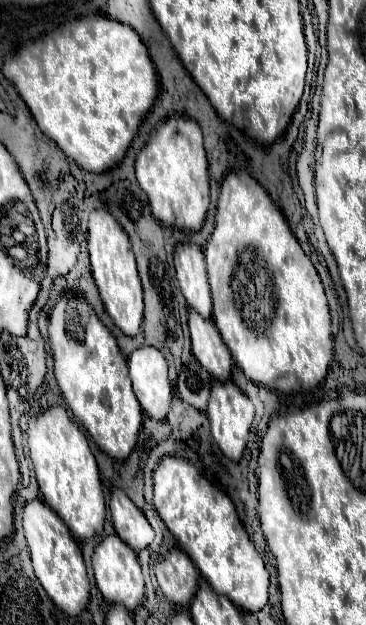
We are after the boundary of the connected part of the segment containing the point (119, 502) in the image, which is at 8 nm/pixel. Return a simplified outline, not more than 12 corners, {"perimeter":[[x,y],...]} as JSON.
{"perimeter":[[118,488],[110,496],[116,534],[134,552],[152,544],[146,516]]}

